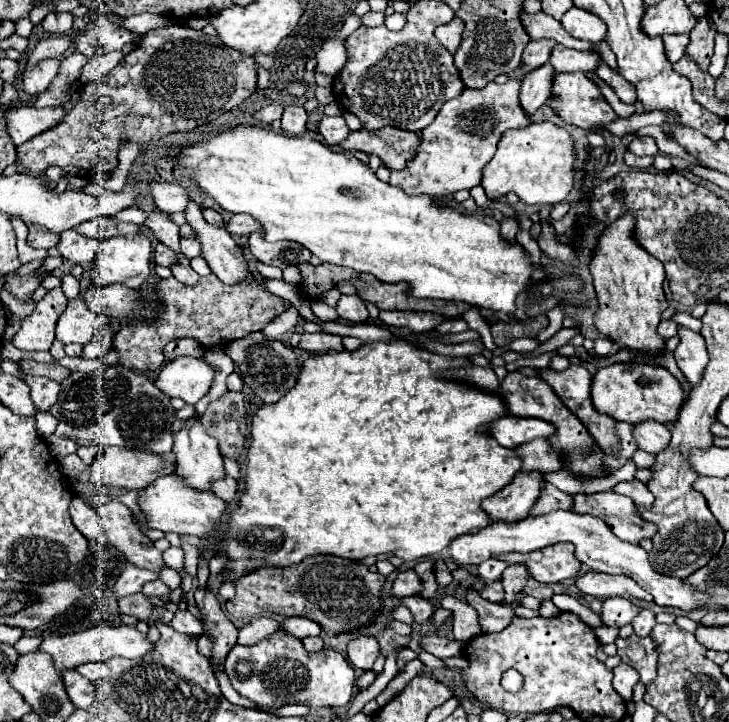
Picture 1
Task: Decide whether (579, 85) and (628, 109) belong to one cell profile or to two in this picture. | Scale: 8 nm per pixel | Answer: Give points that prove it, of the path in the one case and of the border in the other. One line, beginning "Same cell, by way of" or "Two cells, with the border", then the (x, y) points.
Two cells, with the border (586, 73), (586, 77), (600, 88), (603, 96), (608, 100), (608, 103), (618, 114), (619, 118)

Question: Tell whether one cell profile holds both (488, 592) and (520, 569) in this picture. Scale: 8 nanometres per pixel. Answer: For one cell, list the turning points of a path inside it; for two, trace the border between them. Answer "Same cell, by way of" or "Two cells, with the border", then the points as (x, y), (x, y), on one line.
Two cells, with the border (501, 582), (505, 590), (505, 598), (503, 603)

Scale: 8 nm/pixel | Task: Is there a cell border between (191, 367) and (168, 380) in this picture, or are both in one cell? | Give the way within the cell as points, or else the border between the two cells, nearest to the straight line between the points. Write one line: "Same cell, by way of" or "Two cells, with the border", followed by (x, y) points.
Same cell, by way of (180, 374)

